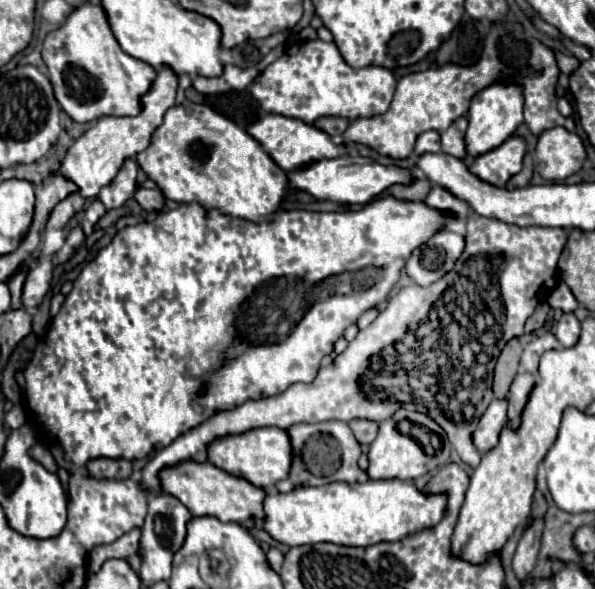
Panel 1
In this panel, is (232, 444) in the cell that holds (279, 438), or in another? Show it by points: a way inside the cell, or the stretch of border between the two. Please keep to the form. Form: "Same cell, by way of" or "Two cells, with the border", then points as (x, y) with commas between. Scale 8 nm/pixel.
Same cell, by way of (268, 451)

